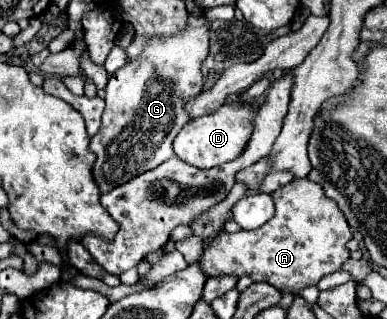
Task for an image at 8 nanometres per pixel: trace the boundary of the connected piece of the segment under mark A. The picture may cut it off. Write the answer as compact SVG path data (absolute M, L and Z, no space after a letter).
M308 177L294 179L274 191L272 199L276 213L266 225L254 231L222 231L214 237L214 245L208 245L200 257L206 277L218 277L218 273L248 275L252 281L266 281L280 291L296 295L310 285L318 285L322 277L338 271L350 259L346 243L352 239L352 229L344 213L324 195L320 185Z

